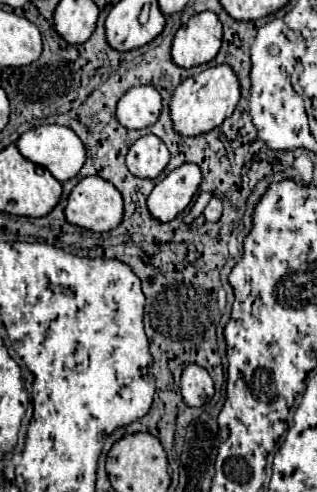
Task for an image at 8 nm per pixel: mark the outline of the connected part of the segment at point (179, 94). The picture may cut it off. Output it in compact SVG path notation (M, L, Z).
M217 65L217 67L207 67L199 75L187 77L173 93L171 99L171 119L175 125L177 133L183 135L199 135L207 133L215 127L219 127L227 117L231 117L237 101L241 97L241 87L235 71L229 65Z

